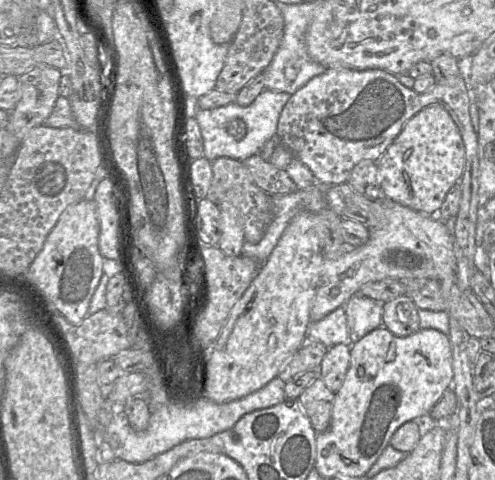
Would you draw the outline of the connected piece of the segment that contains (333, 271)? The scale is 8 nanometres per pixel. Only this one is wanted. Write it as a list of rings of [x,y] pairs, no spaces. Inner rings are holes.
[[[382,198],[386,209],[387,224],[381,229],[368,229],[367,242],[353,251],[336,259],[324,259],[316,293],[310,308],[310,322],[323,319],[345,303],[356,293],[362,285],[368,282],[380,281],[386,278],[400,280],[402,278],[431,278],[442,280],[456,280],[457,265],[454,254],[454,237],[447,224],[435,216],[420,214],[406,206],[392,200]]]

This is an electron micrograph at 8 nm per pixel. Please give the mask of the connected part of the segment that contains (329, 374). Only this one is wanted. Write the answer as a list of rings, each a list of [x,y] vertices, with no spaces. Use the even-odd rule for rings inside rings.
[[[340,343],[328,348],[319,366],[319,378],[333,393],[338,392],[344,383],[350,366],[350,346]]]

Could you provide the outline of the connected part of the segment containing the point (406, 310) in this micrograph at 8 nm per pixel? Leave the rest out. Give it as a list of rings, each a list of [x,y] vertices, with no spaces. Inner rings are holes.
[[[398,296],[384,303],[382,326],[395,336],[409,336],[421,329],[418,310],[411,297]]]

